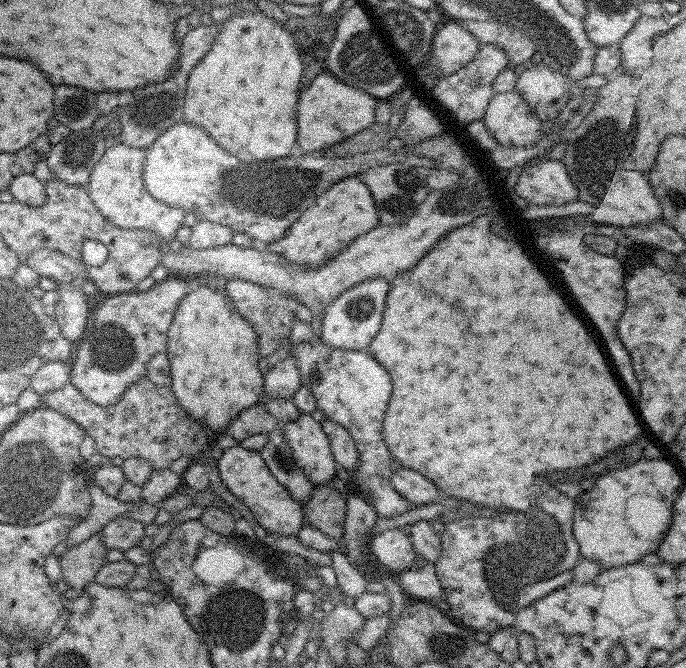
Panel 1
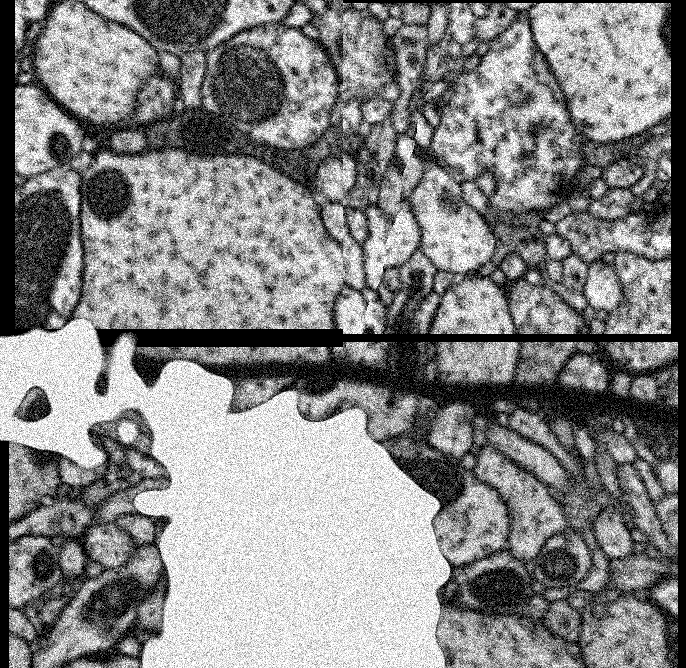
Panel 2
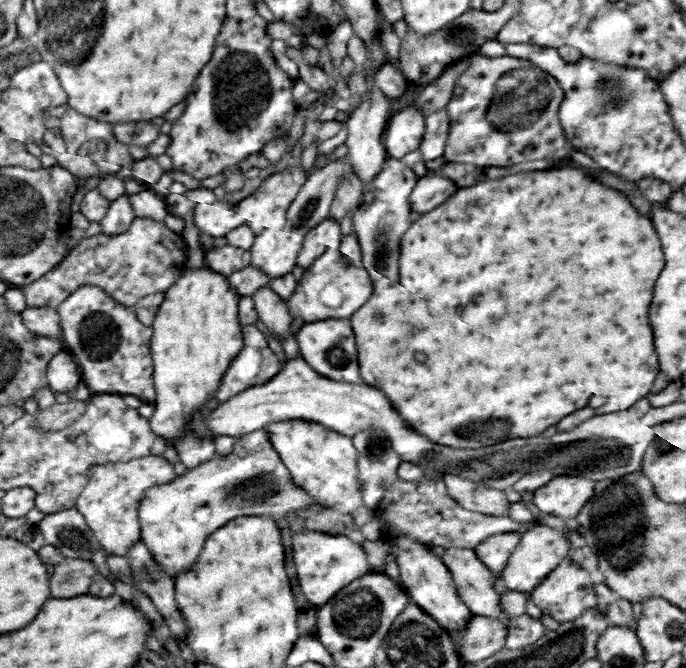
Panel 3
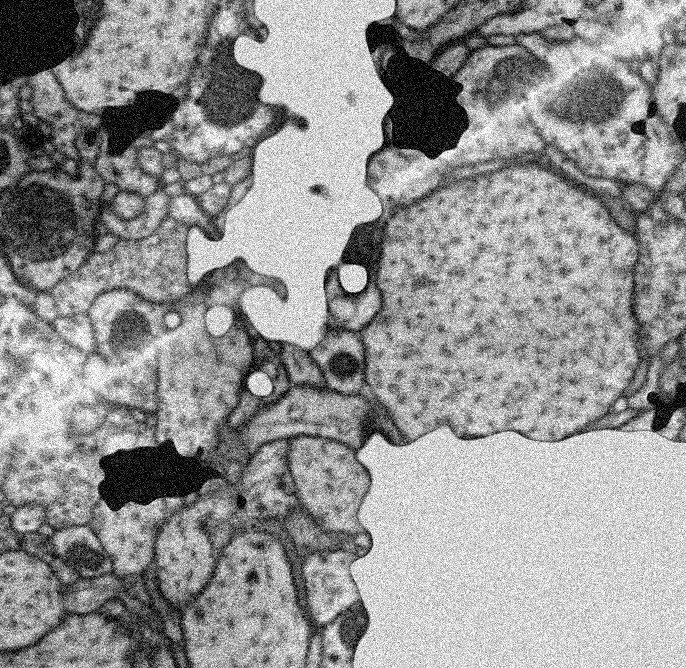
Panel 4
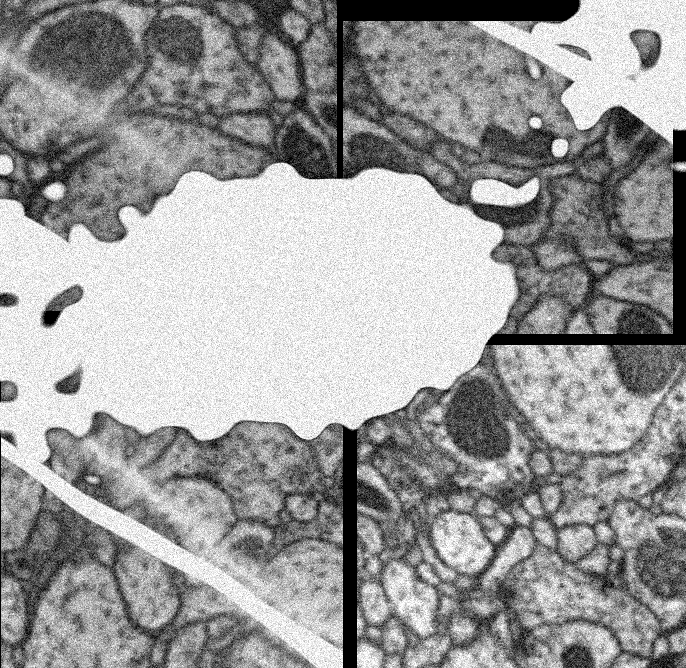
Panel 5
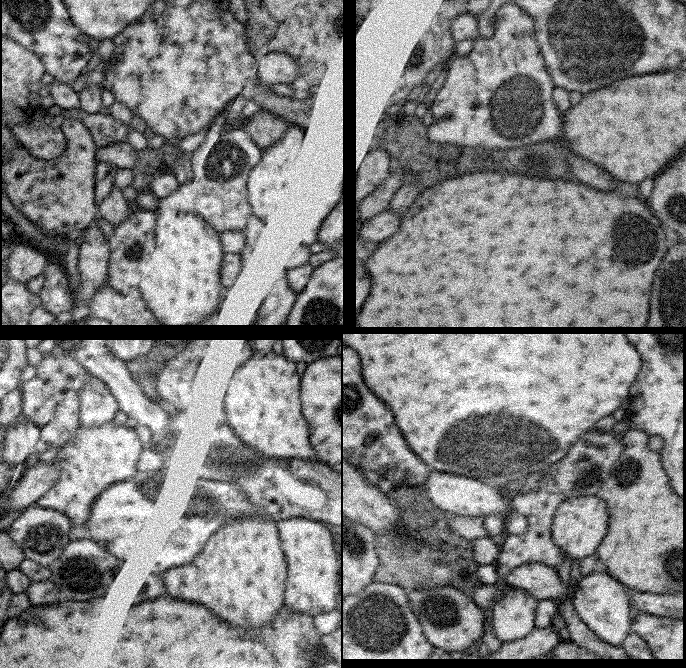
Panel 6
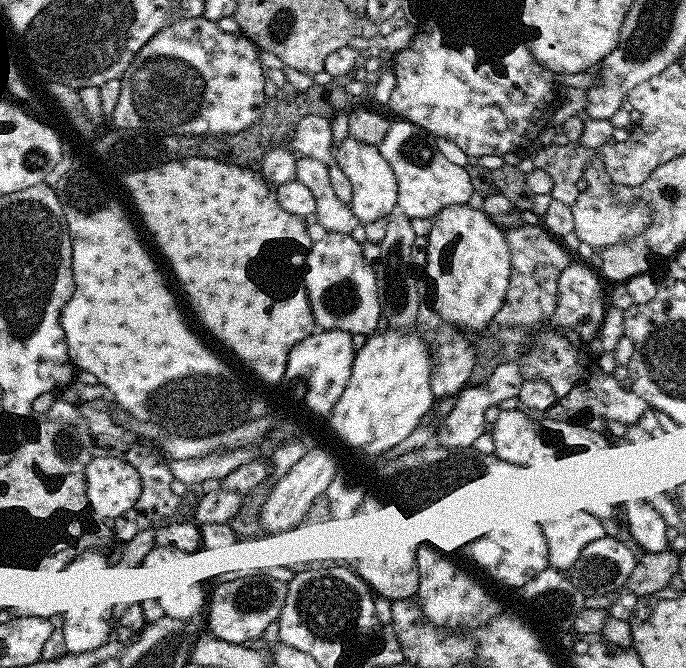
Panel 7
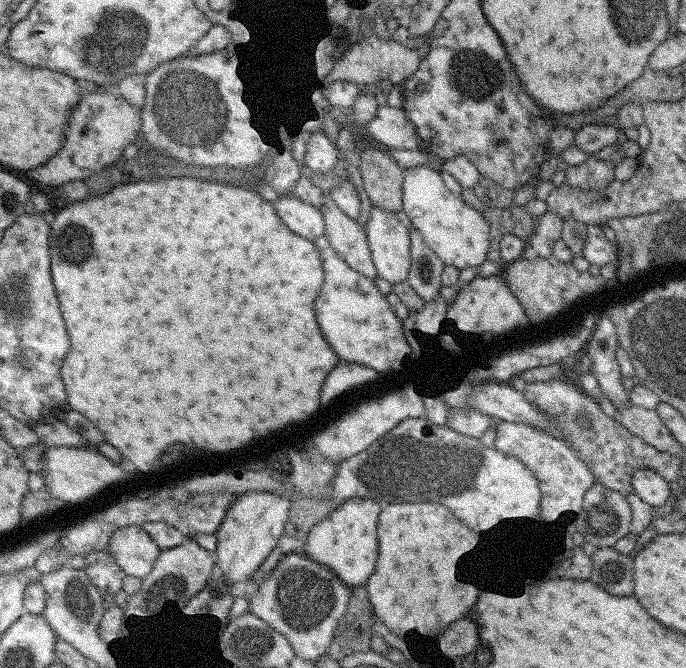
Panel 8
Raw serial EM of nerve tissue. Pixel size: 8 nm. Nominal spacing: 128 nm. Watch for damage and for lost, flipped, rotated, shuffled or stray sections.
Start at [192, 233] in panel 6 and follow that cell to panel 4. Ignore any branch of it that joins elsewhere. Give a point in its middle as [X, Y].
[207, 352]

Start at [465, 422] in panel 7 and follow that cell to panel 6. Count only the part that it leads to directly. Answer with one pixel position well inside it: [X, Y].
[107, 304]

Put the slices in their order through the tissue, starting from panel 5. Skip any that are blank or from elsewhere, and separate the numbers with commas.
5, 4, 3, 1, 8, 2, 7, 6

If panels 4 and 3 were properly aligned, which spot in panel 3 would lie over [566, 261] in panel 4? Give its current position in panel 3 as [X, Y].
[593, 263]

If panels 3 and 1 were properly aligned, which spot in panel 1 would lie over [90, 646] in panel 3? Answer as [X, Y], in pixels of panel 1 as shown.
[103, 33]

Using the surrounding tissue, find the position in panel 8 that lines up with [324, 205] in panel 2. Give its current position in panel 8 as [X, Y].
[290, 208]

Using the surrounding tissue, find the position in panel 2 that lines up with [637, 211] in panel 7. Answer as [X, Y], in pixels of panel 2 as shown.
[650, 288]

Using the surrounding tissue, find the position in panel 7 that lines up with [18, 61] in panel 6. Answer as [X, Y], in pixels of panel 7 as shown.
[656, 92]

